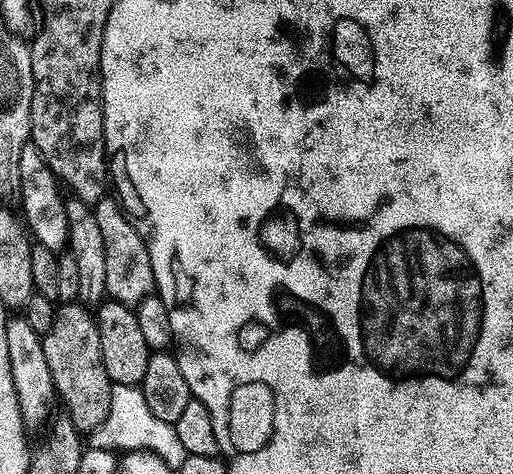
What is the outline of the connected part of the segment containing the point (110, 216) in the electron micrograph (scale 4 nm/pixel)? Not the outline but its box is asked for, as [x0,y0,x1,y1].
[93,198,156,306]

